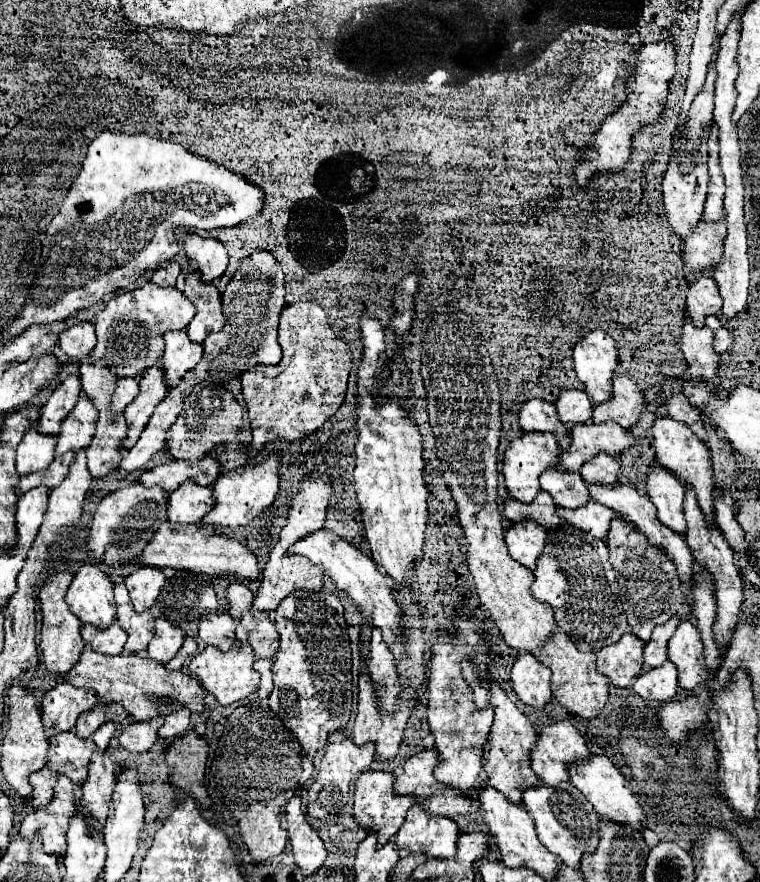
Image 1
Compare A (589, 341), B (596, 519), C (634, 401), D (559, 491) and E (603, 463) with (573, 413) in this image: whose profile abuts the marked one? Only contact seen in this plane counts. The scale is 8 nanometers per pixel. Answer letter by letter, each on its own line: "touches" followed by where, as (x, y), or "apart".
A: touches (589, 396)
B: apart
C: touches (591, 412)
D: apart
E: apart

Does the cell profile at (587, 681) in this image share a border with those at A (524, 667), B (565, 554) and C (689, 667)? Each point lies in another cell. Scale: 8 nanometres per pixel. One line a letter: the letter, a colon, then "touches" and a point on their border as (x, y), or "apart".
A: touches (548, 668)
B: touches (574, 642)
C: apart

